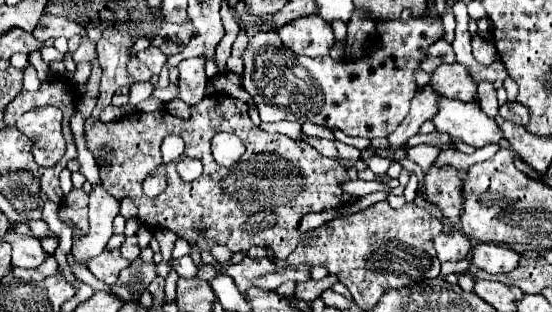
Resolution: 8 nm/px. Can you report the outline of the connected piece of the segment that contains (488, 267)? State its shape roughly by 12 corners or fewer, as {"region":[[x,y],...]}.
{"region":[[479,242],[469,262],[489,274],[513,270],[521,254],[503,244]]}

